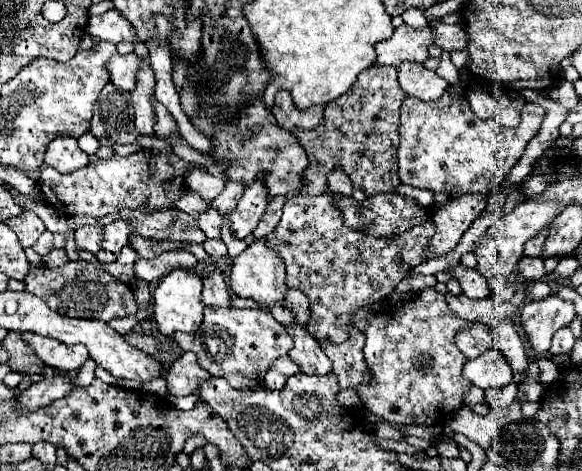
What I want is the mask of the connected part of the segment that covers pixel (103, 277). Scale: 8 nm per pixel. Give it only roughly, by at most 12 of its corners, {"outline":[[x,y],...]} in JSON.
{"outline":[[83,260],[29,268],[27,290],[59,314],[137,312],[131,286]]}

